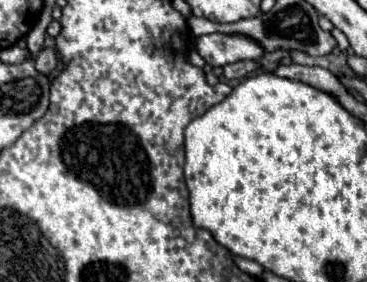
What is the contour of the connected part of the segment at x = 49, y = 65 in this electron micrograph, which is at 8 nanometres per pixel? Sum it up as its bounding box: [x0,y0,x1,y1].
[35,48,57,74]

